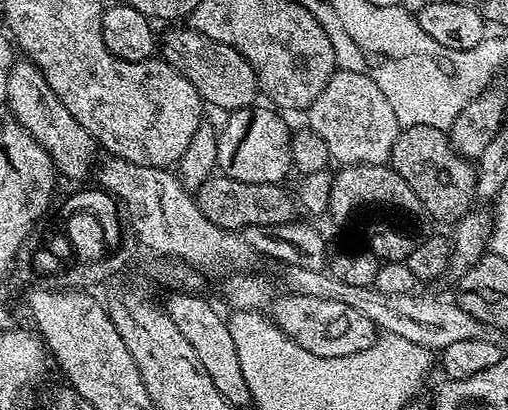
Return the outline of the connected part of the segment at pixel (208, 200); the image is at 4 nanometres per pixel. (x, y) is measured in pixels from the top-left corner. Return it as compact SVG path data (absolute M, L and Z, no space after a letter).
M214 174L207 178L205 184L203 184L201 188L195 191L195 199L198 207L201 208L202 215L205 216L205 218L209 220L210 223L225 232L230 232L230 230L241 230L243 228L245 228L245 230L252 230L258 228L263 229L269 226L288 225L294 219L295 215L292 214L293 210L291 208L291 200L293 204L293 198L292 195L290 198L288 192L284 188L285 186L281 185L280 183L266 182L265 184L249 184L247 181L233 180L231 177L224 174Z

